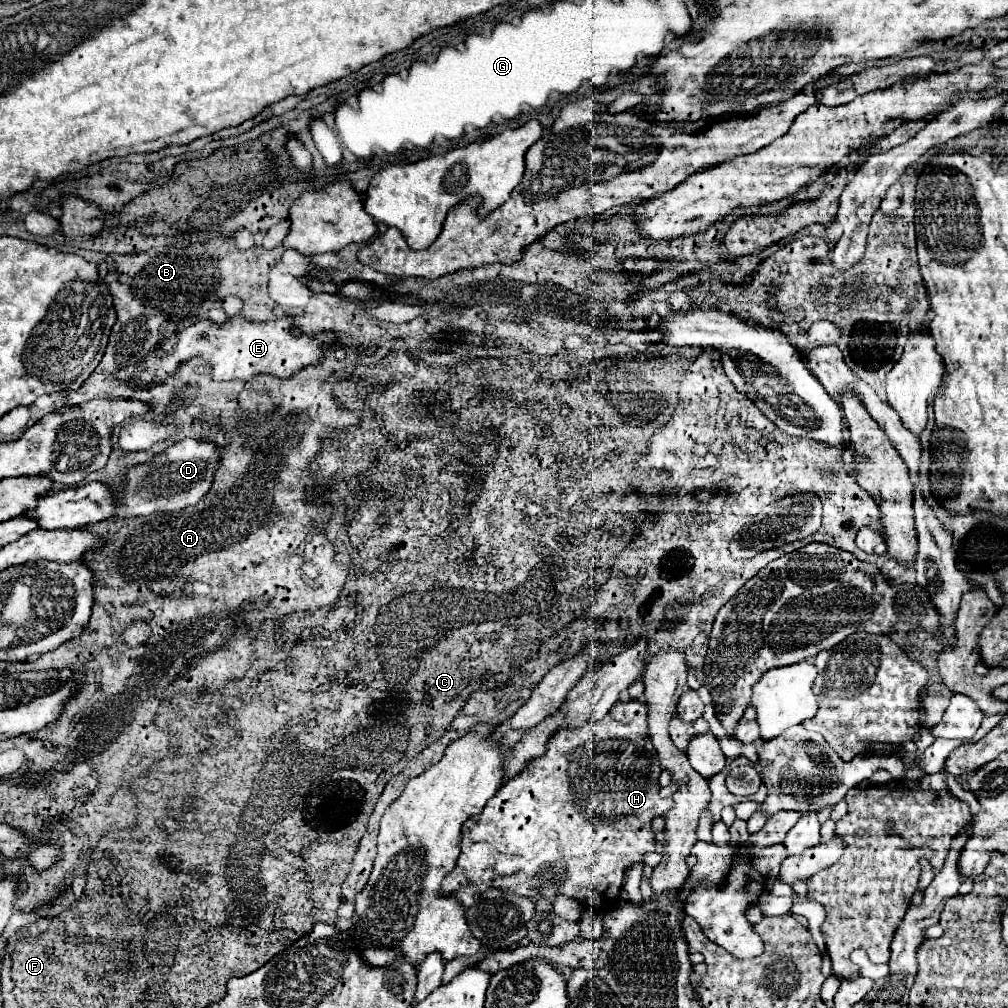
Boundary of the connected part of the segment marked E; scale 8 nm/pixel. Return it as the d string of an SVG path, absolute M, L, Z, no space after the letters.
M229 317L227 323L213 321L197 321L195 325L181 329L175 337L161 343L159 351L149 353L139 367L127 367L117 371L117 379L135 383L145 387L149 383L159 383L167 375L171 375L179 363L189 361L191 357L201 357L203 361L213 363L213 379L229 381L229 379L253 379L257 373L271 373L277 377L289 377L305 365L317 365L323 359L323 347L333 343L331 333L323 333L319 337L293 337L291 335L291 319L277 319L265 323L251 323L241 317Z

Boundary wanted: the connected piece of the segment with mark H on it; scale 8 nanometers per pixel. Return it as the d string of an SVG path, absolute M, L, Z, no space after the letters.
M617 701L609 715L601 721L585 721L583 725L575 727L575 729L559 729L555 735L549 737L547 741L547 753L543 753L541 757L531 759L525 769L515 775L513 779L509 779L507 783L501 785L501 789L497 791L497 795L493 795L493 799L489 799L489 803L483 807L483 811L479 815L473 815L465 827L463 827L463 843L461 843L461 855L457 859L455 869L445 877L445 881L441 883L441 891L445 891L447 895L461 889L461 885L469 885L475 883L479 887L479 891L483 891L483 885L495 885L499 889L511 889L517 891L523 897L535 899L537 891L541 891L545 897L553 899L557 893L565 893L573 899L577 899L583 907L595 909L595 911L607 911L609 907L613 907L619 897L621 891L621 881L625 871L633 865L643 861L643 855L649 851L655 851L655 835L651 831L651 819L657 815L663 815L665 809L669 809L667 801L659 797L659 773L661 773L661 765L657 759L657 751L651 745L651 737L647 731L647 707L645 703L637 703L637 701L627 701L621 703Z

